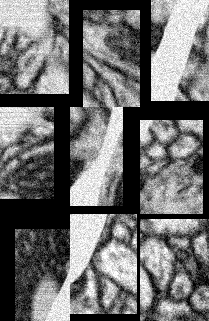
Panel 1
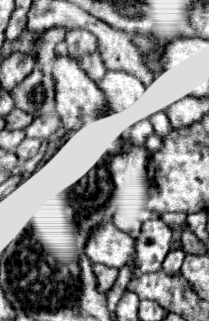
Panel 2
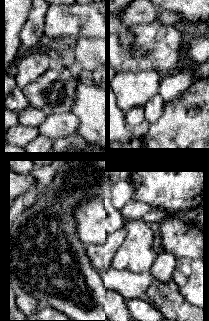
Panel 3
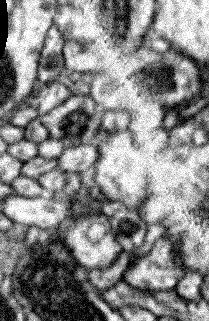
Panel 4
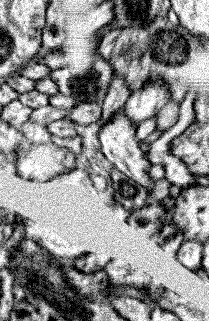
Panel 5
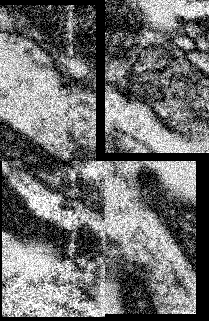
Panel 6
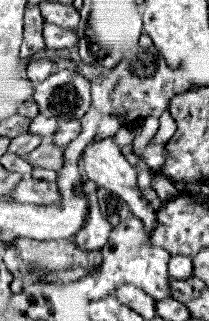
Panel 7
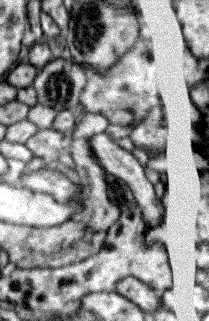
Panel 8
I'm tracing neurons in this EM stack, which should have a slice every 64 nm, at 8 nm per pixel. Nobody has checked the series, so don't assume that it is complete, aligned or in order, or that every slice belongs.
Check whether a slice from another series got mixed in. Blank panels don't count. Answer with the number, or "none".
6

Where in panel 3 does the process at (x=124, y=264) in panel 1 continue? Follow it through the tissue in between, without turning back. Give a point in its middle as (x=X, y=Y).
(x=95, y=224)

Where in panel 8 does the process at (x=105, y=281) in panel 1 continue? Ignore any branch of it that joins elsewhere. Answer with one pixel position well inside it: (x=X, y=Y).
(x=100, y=214)

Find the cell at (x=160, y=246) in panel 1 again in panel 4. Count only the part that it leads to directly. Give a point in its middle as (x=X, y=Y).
(x=155, y=270)

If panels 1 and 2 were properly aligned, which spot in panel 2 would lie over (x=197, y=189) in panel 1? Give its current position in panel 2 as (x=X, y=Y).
(x=207, y=162)

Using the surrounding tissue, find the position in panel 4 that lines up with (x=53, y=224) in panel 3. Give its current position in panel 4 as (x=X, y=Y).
(x=60, y=248)

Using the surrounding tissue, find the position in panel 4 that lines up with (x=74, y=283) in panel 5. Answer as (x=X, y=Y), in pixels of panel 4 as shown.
(x=89, y=294)

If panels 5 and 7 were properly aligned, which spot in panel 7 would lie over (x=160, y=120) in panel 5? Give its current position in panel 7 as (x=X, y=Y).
(x=140, y=128)

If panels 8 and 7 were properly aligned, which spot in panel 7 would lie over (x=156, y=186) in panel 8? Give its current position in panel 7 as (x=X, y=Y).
(x=156, y=198)

